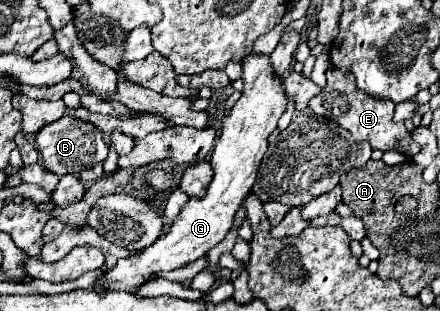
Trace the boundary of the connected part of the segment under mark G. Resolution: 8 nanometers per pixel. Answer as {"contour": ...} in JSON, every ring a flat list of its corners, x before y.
{"contour":[[249,54,243,60,243,82,245,88,241,92,241,98,223,118,223,130,211,154,213,180,207,188,207,194,201,200,189,198,187,206,183,206,179,218,173,222,167,234,159,236,141,254,133,254,133,258,119,260,115,268,105,270,105,284,95,286,95,290,103,292,113,288,113,290,133,292,157,272,175,270,189,262,195,262,225,238,227,228,231,228,233,224,235,212,239,210,245,194,255,184,255,174,267,150,267,138,277,128,277,120,281,118,287,106,283,84,273,76,269,56]]}

